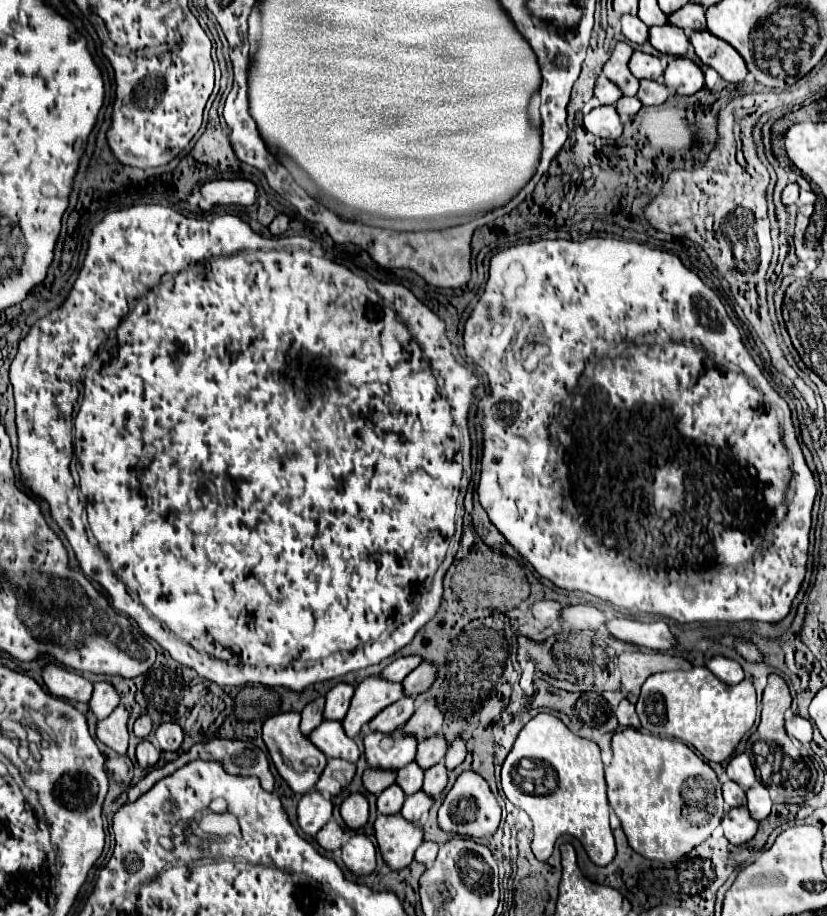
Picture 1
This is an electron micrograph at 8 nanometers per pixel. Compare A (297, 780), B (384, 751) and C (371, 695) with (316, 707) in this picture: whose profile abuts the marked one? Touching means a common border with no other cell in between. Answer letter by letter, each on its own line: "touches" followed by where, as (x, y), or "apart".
A: touches (299, 726)
B: apart
C: apart

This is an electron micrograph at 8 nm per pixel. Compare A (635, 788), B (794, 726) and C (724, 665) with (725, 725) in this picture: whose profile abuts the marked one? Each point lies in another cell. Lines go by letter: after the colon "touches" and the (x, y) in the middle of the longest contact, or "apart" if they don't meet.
A: touches (654, 734)
B: apart
C: touches (720, 679)

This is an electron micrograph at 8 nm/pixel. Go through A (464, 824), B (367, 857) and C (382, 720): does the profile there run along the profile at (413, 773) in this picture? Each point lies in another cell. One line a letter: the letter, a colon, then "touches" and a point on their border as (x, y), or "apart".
A: apart
B: apart
C: apart

